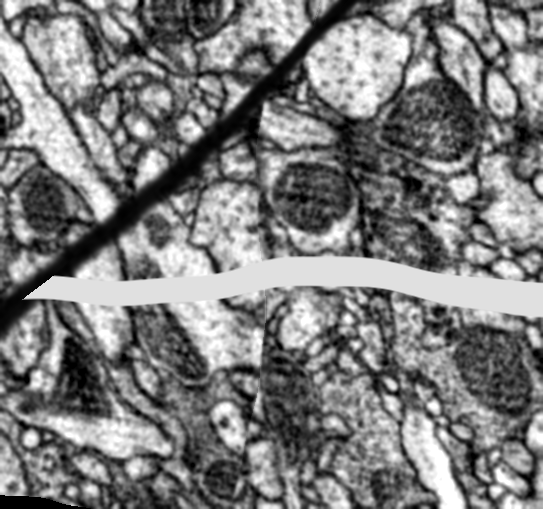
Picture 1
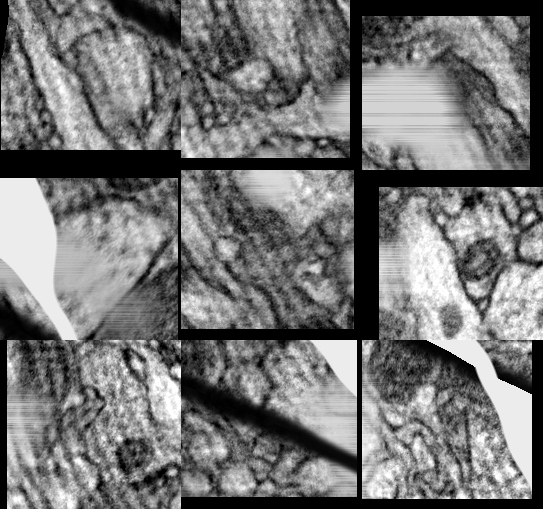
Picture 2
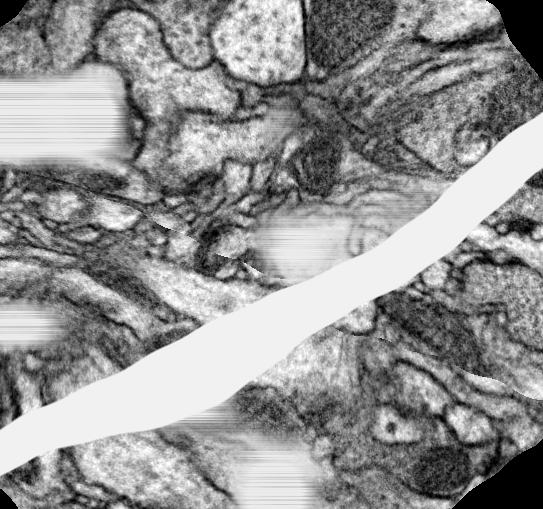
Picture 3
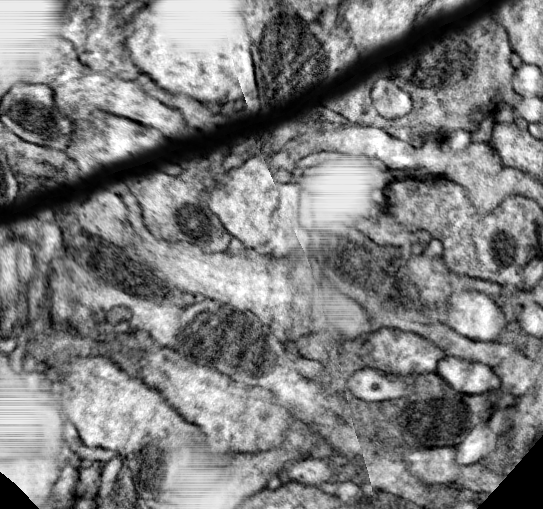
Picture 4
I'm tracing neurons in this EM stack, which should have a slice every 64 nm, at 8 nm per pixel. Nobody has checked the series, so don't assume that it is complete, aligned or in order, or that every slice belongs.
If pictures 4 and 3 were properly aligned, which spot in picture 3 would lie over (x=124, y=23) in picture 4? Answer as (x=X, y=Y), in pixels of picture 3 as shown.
(x=209, y=10)

